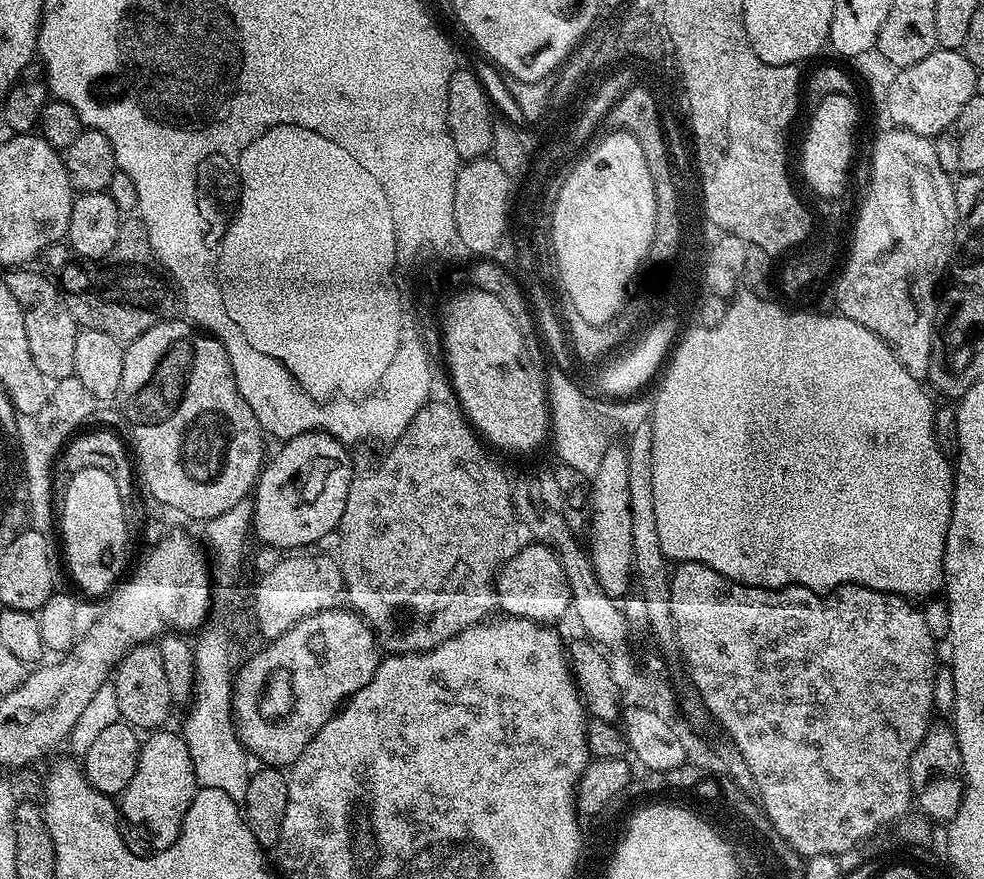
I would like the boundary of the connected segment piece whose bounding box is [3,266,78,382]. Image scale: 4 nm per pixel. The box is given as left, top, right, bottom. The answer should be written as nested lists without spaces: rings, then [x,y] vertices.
[[[28,266],[21,267],[19,270],[12,270],[3,277],[6,286],[10,290],[10,294],[14,294],[14,298],[18,302],[18,306],[22,306],[22,322],[26,322],[26,339],[30,342],[30,355],[34,358],[34,366],[38,366],[38,370],[42,370],[45,381],[55,382],[62,378],[70,378],[74,375],[74,346],[76,345],[76,334],[78,325],[74,314],[70,314],[68,309],[68,301],[65,293],[60,293],[60,288],[51,280],[43,271],[31,272],[33,269]]]

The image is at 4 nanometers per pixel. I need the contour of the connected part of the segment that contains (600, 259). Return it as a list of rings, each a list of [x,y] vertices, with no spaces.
[[[608,132],[605,137],[589,156],[581,155],[563,177],[552,210],[550,233],[550,245],[563,288],[569,294],[569,305],[579,305],[580,312],[592,321],[608,319],[619,300],[629,295],[628,283],[635,278],[636,271],[641,271],[643,258],[653,246],[656,213],[655,182],[651,180],[649,153],[630,132]]]

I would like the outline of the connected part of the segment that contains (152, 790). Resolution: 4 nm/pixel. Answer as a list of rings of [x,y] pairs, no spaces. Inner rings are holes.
[[[156,730],[149,740],[145,739],[140,746],[138,770],[134,770],[134,778],[130,778],[130,786],[118,800],[118,808],[123,819],[132,824],[141,824],[149,828],[159,847],[171,849],[176,839],[181,839],[182,829],[186,824],[188,808],[196,794],[197,782],[194,766],[190,762],[190,750],[186,746],[183,735],[179,731]]]

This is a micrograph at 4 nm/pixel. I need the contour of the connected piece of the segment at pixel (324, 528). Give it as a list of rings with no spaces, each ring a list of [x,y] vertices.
[[[303,432],[294,438],[283,441],[279,445],[280,453],[276,457],[269,459],[263,465],[260,479],[256,481],[254,489],[254,503],[252,505],[252,529],[255,539],[256,536],[264,544],[269,544],[272,548],[292,548],[288,550],[304,550],[307,544],[316,544],[323,536],[328,536],[337,531],[340,526],[340,519],[342,518],[342,510],[346,506],[346,494],[348,487],[352,485],[354,479],[354,471],[352,472],[352,460],[348,457],[349,449],[340,440],[335,440],[329,432]]]

